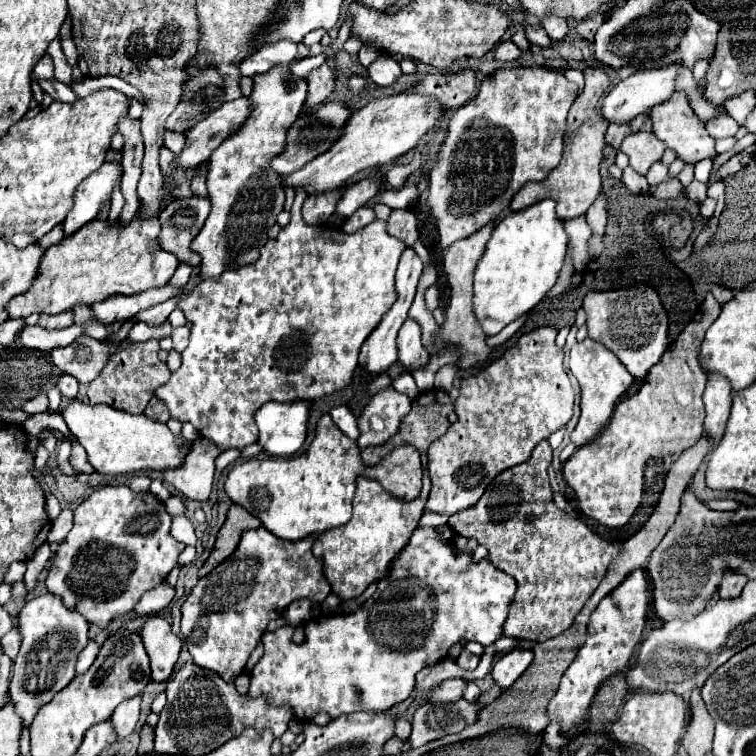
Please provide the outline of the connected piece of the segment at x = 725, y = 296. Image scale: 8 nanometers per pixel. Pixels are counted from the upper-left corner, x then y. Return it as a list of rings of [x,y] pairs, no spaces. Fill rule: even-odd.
[[[713,285],[713,289],[711,289],[711,293],[715,295],[715,299],[721,303],[721,305],[725,305],[725,303],[729,303],[733,297],[735,297],[735,293],[731,291],[731,289],[727,289],[727,287],[721,287],[721,285]]]

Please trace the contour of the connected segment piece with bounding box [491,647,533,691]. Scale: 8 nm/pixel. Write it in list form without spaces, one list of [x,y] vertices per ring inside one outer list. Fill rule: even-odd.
[[[515,647],[513,651],[509,651],[507,655],[503,655],[495,661],[495,665],[491,669],[491,677],[505,691],[521,677],[521,673],[529,667],[531,661],[533,661],[533,651]]]

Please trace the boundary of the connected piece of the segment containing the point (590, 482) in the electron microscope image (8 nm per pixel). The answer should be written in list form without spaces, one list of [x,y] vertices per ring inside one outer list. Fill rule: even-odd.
[[[709,293],[705,297],[697,317],[689,323],[689,327],[685,327],[681,331],[677,341],[669,345],[663,359],[651,369],[651,375],[647,375],[645,385],[637,391],[637,395],[621,399],[615,407],[615,415],[611,417],[611,421],[603,429],[603,433],[599,433],[599,437],[595,441],[591,441],[589,445],[579,447],[575,451],[575,455],[563,465],[565,481],[575,489],[579,509],[587,517],[591,517],[591,519],[595,519],[595,521],[599,521],[601,525],[607,525],[607,527],[625,525],[641,503],[644,493],[641,485],[644,485],[644,468],[647,461],[649,459],[665,459],[667,455],[683,453],[685,449],[693,447],[699,441],[699,437],[703,435],[705,407],[703,407],[701,395],[703,395],[703,389],[705,389],[705,383],[707,383],[707,375],[705,375],[703,367],[699,365],[699,349],[701,349],[705,331],[719,317],[719,313],[721,313],[721,305]]]

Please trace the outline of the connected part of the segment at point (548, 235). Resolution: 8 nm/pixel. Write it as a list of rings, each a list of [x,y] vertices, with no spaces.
[[[543,199],[541,203],[535,203],[523,211],[509,213],[497,223],[491,241],[487,243],[487,251],[475,271],[475,315],[483,325],[485,335],[499,333],[511,321],[531,311],[545,297],[545,293],[555,285],[557,275],[563,267],[567,245],[569,245],[569,235],[565,231],[565,223],[555,213],[553,199]]]

